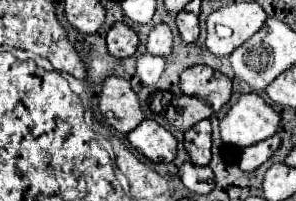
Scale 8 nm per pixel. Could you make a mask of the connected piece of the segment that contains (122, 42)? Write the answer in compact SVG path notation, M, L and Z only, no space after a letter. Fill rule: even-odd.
M115 23L107 33L109 53L115 57L131 57L137 51L139 37L127 23Z

